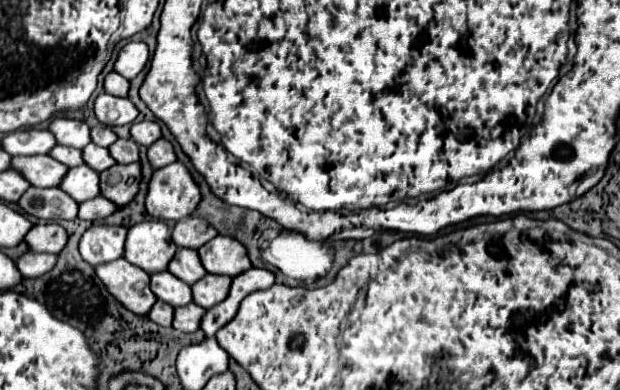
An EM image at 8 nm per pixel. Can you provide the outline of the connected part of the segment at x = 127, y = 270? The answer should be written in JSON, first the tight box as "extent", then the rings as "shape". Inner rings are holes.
{"extent":[95,259,157,315],"shape":[[[125,259],[97,265],[95,273],[115,299],[137,315],[147,315],[153,303],[157,303],[157,297],[149,287],[149,275]]]}

